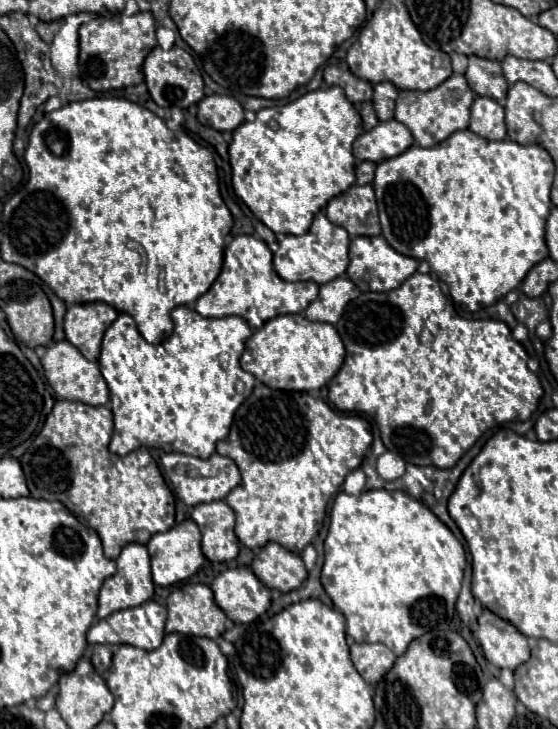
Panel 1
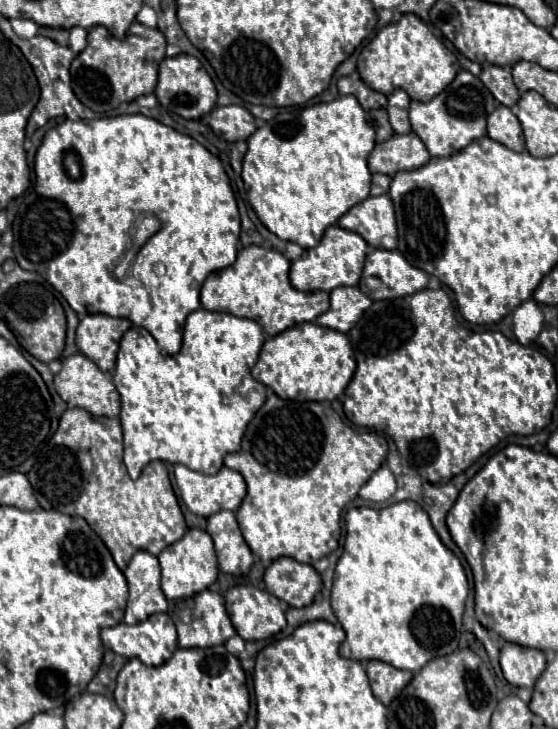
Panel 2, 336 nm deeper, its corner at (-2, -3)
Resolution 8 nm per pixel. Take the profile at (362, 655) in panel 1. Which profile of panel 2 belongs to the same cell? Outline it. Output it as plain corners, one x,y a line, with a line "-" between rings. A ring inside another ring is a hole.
371,660
365,664
369,682
371,682
371,690
373,694
385,704
389,706
395,700
395,694
399,694
399,690
403,690
403,686
407,686
407,682
411,682
413,674
407,670
397,670
385,662
379,660

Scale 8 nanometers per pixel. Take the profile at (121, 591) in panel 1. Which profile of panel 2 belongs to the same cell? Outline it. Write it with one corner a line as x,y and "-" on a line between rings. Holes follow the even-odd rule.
137,552
123,574
127,578
129,590
125,610
127,624
137,624
147,620
151,614
167,612
169,604
161,590
161,570
157,556
149,552

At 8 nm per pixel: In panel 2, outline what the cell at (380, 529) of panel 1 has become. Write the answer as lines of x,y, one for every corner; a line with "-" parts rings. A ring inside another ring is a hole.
403,500
383,510
351,508
345,514
345,528
345,548
331,588
331,606
346,634
340,655
357,662
381,660
399,670
419,672
431,658
453,654
459,648
469,584
459,558
439,540
427,512
413,500

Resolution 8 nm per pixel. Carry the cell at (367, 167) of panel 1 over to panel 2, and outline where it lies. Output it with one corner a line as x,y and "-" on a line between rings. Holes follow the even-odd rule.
373,174
373,184
371,184
371,196
381,196
387,194
391,186
391,178
385,174

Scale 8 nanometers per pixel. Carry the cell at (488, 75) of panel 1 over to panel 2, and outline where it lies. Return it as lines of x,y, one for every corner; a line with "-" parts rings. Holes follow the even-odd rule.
485,64
483,72
481,72
481,82
491,90
491,94
503,104
503,106
515,106
519,100
519,90
513,84
513,76
509,72
509,68
501,68
501,66
493,66
493,64

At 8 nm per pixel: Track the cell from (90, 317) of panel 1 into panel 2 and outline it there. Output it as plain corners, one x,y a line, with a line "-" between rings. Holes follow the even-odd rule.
89,314
79,322
77,348
91,358
103,372
115,368
115,358
123,334
131,328
125,318
111,318
107,314

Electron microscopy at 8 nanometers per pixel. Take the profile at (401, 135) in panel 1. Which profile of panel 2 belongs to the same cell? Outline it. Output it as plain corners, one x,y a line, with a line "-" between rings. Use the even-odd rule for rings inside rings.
395,134
373,148
369,156
369,170
395,176
399,170
417,170
423,162
429,162
429,158
431,154
417,134

